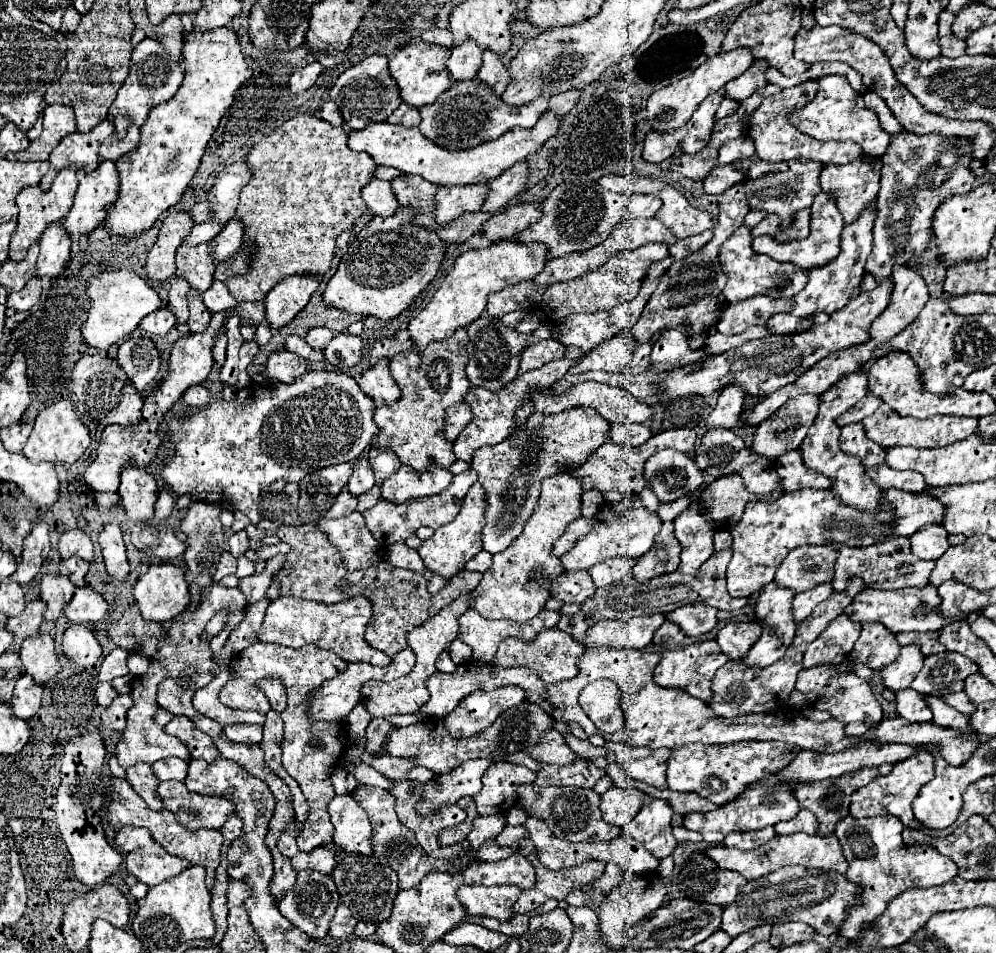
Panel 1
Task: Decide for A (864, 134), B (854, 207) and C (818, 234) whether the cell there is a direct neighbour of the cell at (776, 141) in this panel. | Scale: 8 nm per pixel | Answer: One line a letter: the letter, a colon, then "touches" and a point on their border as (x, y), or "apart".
A: touches (810, 135)
B: touches (844, 163)
C: apart

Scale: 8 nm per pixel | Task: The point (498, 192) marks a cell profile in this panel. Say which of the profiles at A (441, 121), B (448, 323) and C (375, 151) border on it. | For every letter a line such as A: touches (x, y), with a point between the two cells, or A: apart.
A: apart
B: apart
C: touches (504, 171)

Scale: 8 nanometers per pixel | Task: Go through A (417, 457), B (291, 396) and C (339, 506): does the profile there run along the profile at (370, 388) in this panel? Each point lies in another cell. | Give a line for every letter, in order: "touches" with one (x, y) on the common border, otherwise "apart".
A: touches (397, 387)
B: touches (366, 395)
C: apart

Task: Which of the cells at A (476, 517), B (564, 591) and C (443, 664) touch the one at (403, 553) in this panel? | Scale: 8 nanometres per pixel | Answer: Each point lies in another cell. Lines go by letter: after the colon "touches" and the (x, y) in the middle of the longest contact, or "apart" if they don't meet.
A: touches (422, 560)
B: apart
C: apart

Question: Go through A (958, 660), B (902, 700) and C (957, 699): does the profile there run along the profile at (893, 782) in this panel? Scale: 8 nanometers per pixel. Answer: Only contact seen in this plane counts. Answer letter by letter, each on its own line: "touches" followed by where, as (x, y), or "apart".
A: apart
B: apart
C: apart

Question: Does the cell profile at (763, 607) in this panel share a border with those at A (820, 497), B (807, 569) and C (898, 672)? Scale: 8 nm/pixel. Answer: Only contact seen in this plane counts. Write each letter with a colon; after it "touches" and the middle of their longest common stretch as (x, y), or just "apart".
A: touches (765, 585)
B: touches (784, 587)
C: apart

